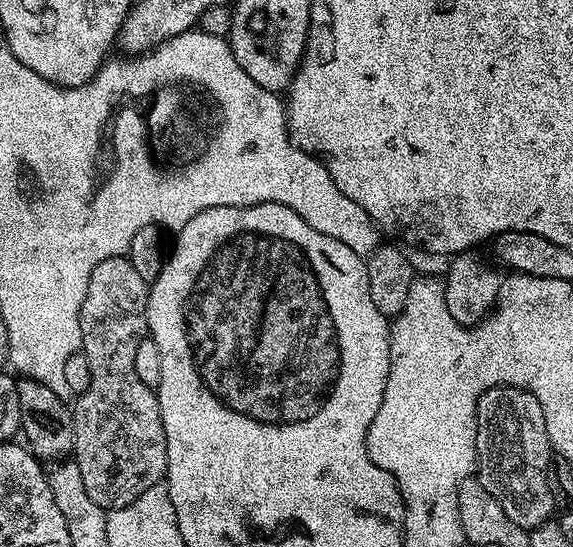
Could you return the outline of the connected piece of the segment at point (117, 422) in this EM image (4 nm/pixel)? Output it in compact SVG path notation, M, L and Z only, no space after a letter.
M116 255L110 259L99 261L95 269L91 269L91 277L87 281L87 297L83 297L83 305L79 313L79 329L81 330L81 351L87 357L91 369L91 385L83 394L76 396L72 404L73 413L73 449L72 458L79 465L79 473L83 473L83 485L91 501L99 505L107 513L135 501L151 485L162 482L167 465L167 437L163 429L163 417L159 413L159 401L156 390L143 381L139 381L139 373L135 373L135 349L147 338L149 322L147 321L147 301L150 284L135 273L135 265L125 255Z

